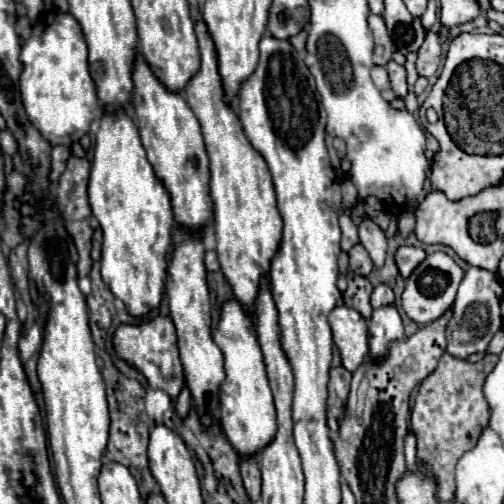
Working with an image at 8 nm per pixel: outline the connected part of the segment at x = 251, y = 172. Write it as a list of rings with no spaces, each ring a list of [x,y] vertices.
[[[202,14],[194,18],[194,28],[200,44],[202,64],[200,70],[188,80],[182,94],[200,120],[210,158],[210,198],[214,204],[214,228],[218,230],[218,260],[226,280],[234,290],[234,296],[244,304],[248,314],[254,316],[258,280],[262,274],[268,274],[270,260],[278,250],[278,240],[282,238],[282,218],[278,216],[268,164],[246,138],[234,108],[224,100],[214,40]]]

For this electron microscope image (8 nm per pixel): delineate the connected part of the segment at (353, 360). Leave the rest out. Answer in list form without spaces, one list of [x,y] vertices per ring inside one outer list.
[[[336,306],[328,316],[342,366],[354,372],[368,354],[368,326],[362,314],[348,306]]]

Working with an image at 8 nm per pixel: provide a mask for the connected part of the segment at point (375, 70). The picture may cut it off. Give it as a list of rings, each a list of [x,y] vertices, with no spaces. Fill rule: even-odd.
[[[372,66],[372,80],[374,80],[376,88],[380,90],[380,94],[382,94],[388,102],[396,98],[396,96],[394,96],[394,92],[392,92],[392,88],[390,88],[388,72],[386,72],[386,68],[384,68],[384,66]]]

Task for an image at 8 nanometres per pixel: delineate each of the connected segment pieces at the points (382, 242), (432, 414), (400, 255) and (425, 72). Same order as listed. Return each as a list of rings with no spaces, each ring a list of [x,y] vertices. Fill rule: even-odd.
[[[362,216],[358,230],[360,230],[360,244],[368,250],[374,266],[382,266],[386,258],[386,234],[368,216]]]
[[[444,354],[436,370],[420,384],[412,408],[412,432],[418,438],[418,460],[438,478],[438,500],[442,502],[454,498],[456,462],[462,458],[464,452],[474,448],[480,432],[488,426],[490,408],[484,400],[482,386],[486,376],[494,370],[496,362],[496,354],[488,354],[476,364],[454,360],[450,354]]]
[[[400,246],[396,250],[396,266],[398,266],[402,278],[408,278],[418,268],[418,264],[422,264],[424,258],[426,258],[426,252],[422,248]]]
[[[428,32],[428,36],[426,36],[424,44],[422,44],[422,46],[420,46],[420,50],[418,50],[418,60],[416,60],[418,76],[430,78],[430,76],[438,70],[440,56],[442,56],[442,50],[440,50],[438,36],[436,36],[434,32]]]

